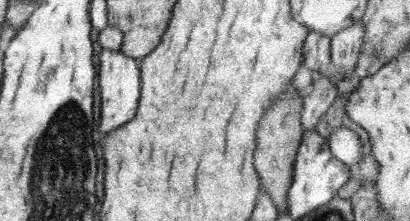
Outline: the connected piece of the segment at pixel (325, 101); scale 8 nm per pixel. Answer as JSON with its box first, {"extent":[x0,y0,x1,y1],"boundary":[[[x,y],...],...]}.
{"extent":[301,74,337,133],"boundary":[[[317,74],[312,81],[312,92],[303,96],[301,110],[301,125],[304,133],[316,131],[315,128],[332,106],[337,96],[337,85],[328,75]]]}

